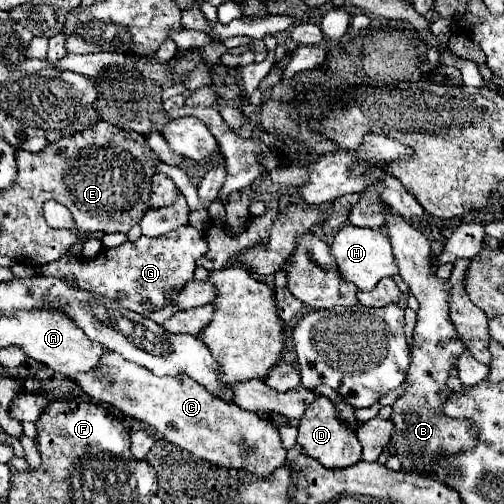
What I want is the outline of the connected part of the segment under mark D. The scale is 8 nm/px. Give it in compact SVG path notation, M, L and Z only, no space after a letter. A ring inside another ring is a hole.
M317 396L317 400L307 408L305 416L299 422L299 436L297 444L303 448L303 452L315 460L319 460L325 468L347 468L361 460L361 444L355 440L353 434L347 432L347 428L337 420L335 408L329 398Z

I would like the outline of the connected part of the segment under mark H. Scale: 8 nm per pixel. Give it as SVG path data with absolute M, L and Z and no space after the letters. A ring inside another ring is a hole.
M343 226L335 234L335 238L329 246L329 252L335 258L335 264L337 264L341 278L349 284L355 284L363 292L373 290L381 278L385 278L385 276L391 278L393 274L397 274L397 262L395 262L393 252L391 252L389 238L379 228Z

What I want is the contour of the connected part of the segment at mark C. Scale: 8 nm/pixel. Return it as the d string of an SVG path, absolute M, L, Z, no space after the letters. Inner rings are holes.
M105 352L97 364L97 374L77 374L75 382L89 398L107 402L119 408L125 416L147 422L171 444L177 444L197 458L209 460L217 466L245 468L259 478L269 478L275 468L285 464L287 450L281 446L277 428L271 422L237 408L233 402L215 398L191 378L159 378L151 370L127 362L115 352ZM243 438L245 450L251 452L241 452Z

